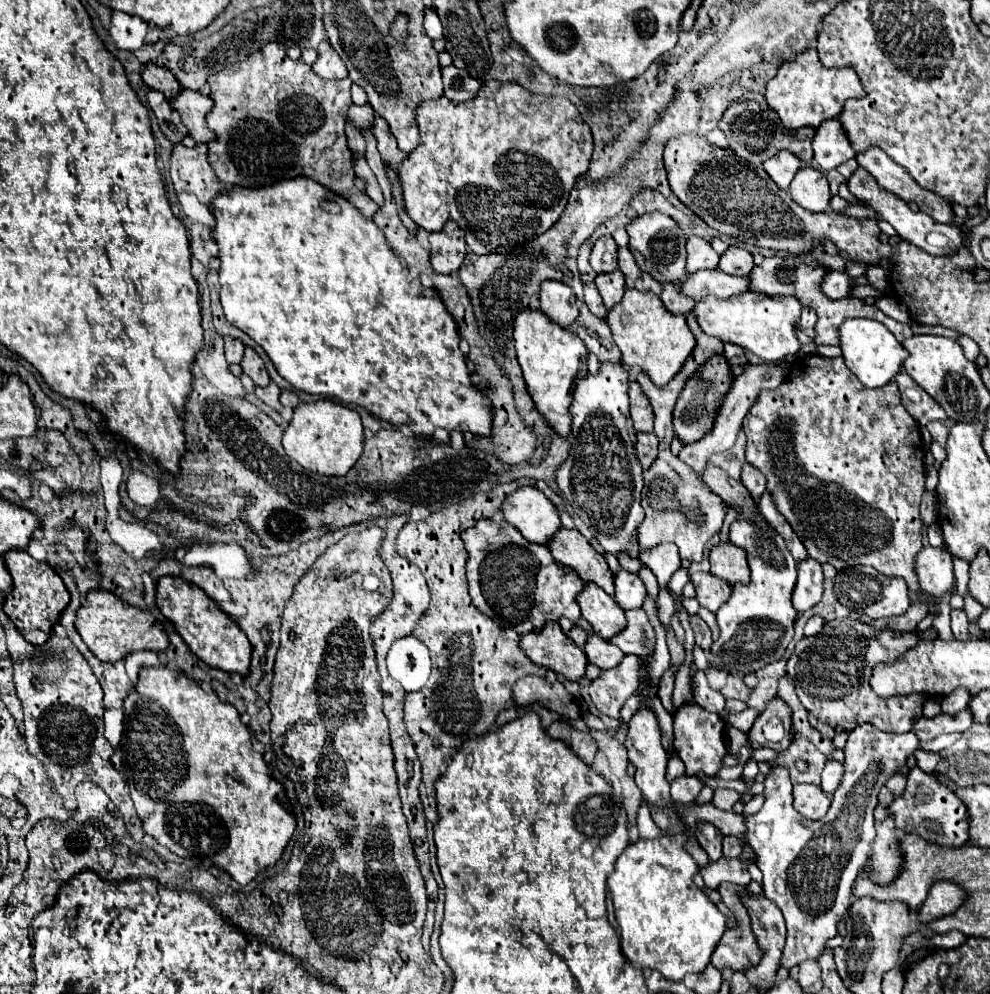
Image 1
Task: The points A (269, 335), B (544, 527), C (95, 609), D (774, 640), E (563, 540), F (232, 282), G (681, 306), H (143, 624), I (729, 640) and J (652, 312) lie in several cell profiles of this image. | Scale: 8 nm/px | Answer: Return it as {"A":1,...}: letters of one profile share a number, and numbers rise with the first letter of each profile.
{"A":1,"B":2,"C":3,"D":4,"E":5,"F":1,"G":6,"H":3,"I":4,"J":7}

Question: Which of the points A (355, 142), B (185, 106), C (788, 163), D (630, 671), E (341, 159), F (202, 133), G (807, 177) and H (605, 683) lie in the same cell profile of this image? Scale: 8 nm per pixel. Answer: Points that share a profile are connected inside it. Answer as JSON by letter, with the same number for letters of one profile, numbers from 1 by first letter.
{"A":1,"B":2,"C":3,"D":4,"E":5,"F":2,"G":6,"H":4}

